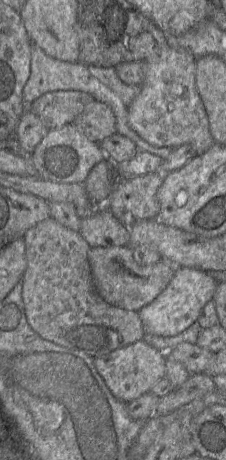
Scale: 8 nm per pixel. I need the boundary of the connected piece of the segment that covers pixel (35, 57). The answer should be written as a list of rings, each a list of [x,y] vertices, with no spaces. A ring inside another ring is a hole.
[[[33,46],[30,76],[23,89],[23,100],[26,106],[30,106],[37,98],[47,92],[58,90],[78,90],[86,92],[94,99],[102,101],[111,107],[116,117],[117,133],[130,138],[136,144],[138,150],[146,151],[165,159],[174,148],[151,145],[142,139],[128,124],[128,106],[140,92],[140,89],[141,85],[127,85],[122,82],[117,75],[116,67],[86,65],[80,61],[61,61],[48,56],[37,46]]]

